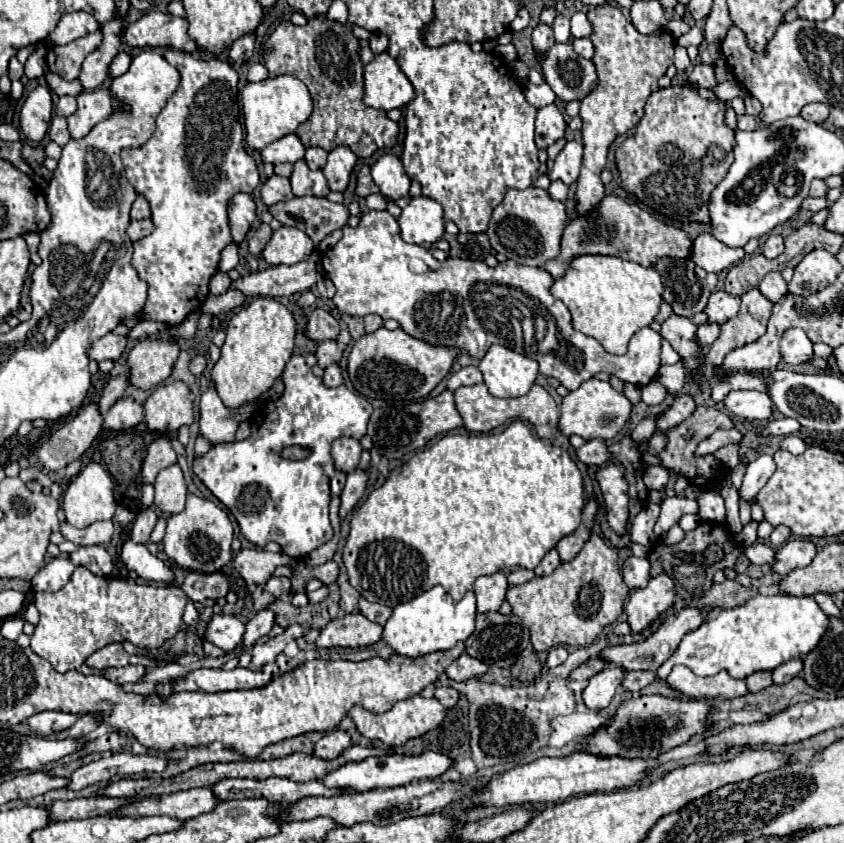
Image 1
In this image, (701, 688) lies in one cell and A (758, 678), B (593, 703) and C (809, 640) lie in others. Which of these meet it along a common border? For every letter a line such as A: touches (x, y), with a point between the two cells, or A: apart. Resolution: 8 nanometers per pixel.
A: touches (746, 685)
B: apart
C: touches (704, 675)

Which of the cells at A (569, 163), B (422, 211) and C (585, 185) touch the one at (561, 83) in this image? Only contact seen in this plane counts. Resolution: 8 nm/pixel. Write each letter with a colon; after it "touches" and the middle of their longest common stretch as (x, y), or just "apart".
A: apart
B: apart
C: touches (596, 81)

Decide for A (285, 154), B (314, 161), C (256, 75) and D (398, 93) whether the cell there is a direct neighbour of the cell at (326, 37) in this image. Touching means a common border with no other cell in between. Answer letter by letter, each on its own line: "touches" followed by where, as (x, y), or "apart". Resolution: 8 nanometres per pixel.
A: touches (300, 140)
B: touches (319, 147)
C: touches (266, 68)
D: touches (363, 94)

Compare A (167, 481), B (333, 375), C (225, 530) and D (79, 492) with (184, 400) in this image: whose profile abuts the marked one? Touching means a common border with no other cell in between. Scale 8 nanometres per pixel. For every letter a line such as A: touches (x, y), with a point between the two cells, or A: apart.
A: apart
B: apart
C: apart
D: apart

